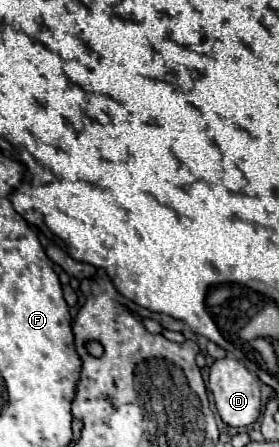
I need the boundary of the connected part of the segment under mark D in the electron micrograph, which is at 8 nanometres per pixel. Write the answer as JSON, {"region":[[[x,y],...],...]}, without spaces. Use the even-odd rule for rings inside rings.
{"region":[[[230,357],[216,359],[210,367],[208,385],[212,389],[216,409],[218,409],[220,417],[224,419],[224,423],[228,423],[232,427],[248,427],[258,419],[260,407],[262,407],[262,403],[260,403],[260,381],[258,381],[258,377],[254,377],[246,369],[244,363],[240,363],[238,359],[230,359]]]}

